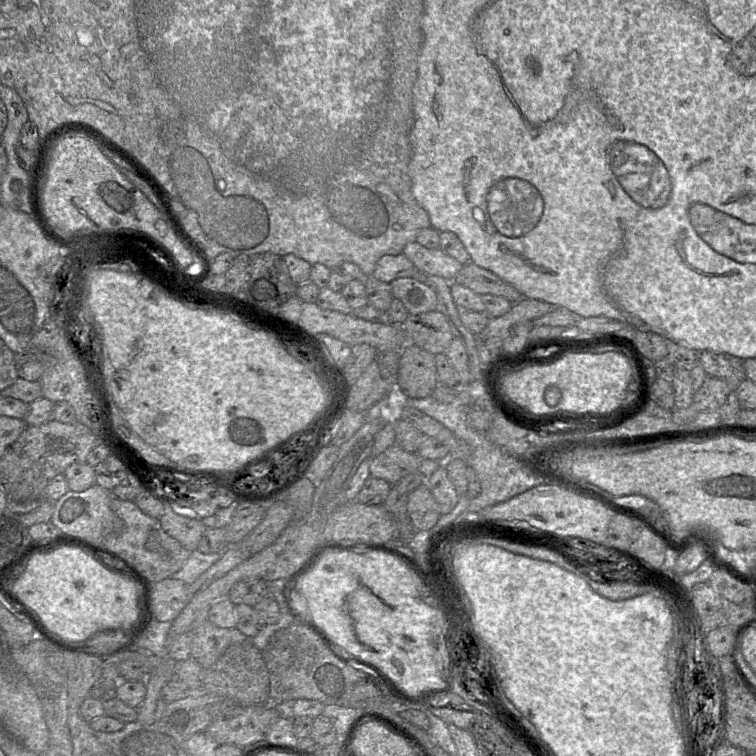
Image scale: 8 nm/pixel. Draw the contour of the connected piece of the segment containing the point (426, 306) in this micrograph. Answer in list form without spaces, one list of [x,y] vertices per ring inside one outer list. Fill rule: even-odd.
[[[404,277],[390,283],[393,298],[400,300],[409,315],[418,315],[438,309],[434,289],[414,277]]]

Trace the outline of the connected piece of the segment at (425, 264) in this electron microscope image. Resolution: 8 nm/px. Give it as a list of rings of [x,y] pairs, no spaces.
[[[417,242],[408,243],[402,254],[414,264],[420,272],[435,275],[447,280],[449,283],[465,266],[439,249],[428,249]]]

